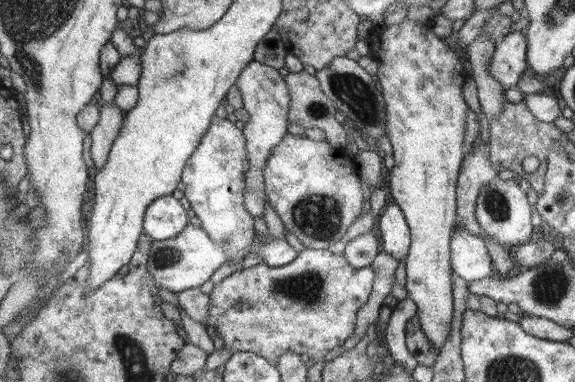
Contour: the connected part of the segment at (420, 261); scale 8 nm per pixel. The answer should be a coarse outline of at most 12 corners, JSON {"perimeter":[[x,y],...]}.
{"perimeter":[[431,21],[376,25],[405,289],[440,352],[468,104]]}

